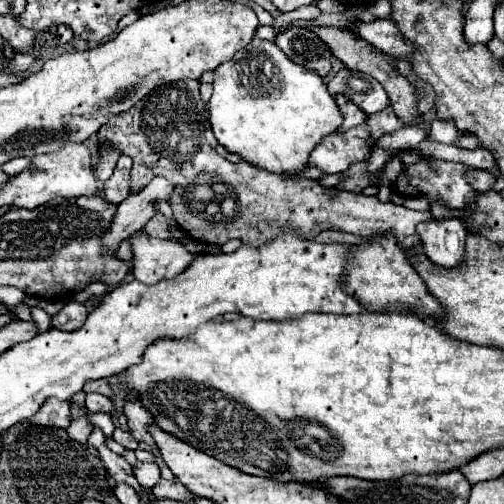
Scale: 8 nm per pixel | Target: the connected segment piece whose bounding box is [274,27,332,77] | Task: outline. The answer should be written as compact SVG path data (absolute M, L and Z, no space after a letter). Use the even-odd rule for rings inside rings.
M292 27L286 33L280 33L274 43L290 57L290 61L294 61L310 71L316 71L320 77L328 75L332 51L310 29Z

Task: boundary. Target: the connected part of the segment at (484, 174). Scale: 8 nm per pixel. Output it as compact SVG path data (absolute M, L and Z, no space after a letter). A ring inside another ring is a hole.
M470 169L470 183L474 185L476 191L484 193L484 191L490 191L492 185L494 185L494 175L490 175L488 171L480 171L480 169Z

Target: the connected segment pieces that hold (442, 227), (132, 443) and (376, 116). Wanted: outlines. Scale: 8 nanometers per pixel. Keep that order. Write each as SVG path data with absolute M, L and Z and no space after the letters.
M458 219L430 221L426 225L418 225L418 233L422 237L424 251L432 263L444 269L452 269L464 261L468 231Z
M114 429L112 439L114 439L116 443L124 445L126 449L138 449L138 441L136 441L128 431L124 431L124 429Z
M388 105L386 109L368 115L368 129L370 129L370 141L368 141L368 145L374 147L382 135L394 133L394 131L404 129L404 127L406 127L406 123L402 123L402 121L396 117L392 105Z

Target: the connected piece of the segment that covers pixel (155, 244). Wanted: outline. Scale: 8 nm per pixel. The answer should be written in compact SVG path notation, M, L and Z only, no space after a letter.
M136 233L132 239L132 251L134 279L146 285L180 275L198 257L198 253L190 253L180 241L150 239L142 237L142 233Z

